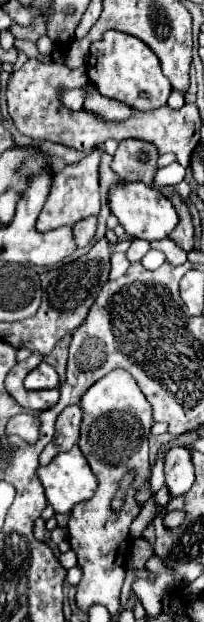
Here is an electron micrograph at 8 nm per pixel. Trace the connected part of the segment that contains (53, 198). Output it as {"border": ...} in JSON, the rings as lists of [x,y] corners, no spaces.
{"border":[[[101,146],[89,156],[85,156],[81,162],[65,166],[61,172],[53,174],[53,184],[49,198],[37,218],[37,232],[47,232],[55,230],[61,226],[73,226],[83,218],[97,216],[101,210],[101,200],[99,200],[99,176],[97,176],[97,166],[99,166],[99,156],[101,156]]]}

